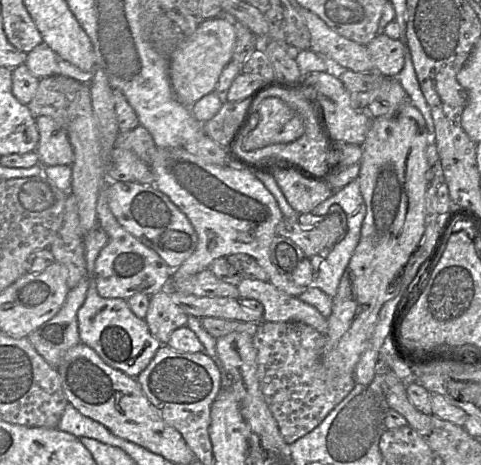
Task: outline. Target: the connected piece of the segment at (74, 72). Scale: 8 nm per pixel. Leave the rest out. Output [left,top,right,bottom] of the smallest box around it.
[25,42,94,84]

